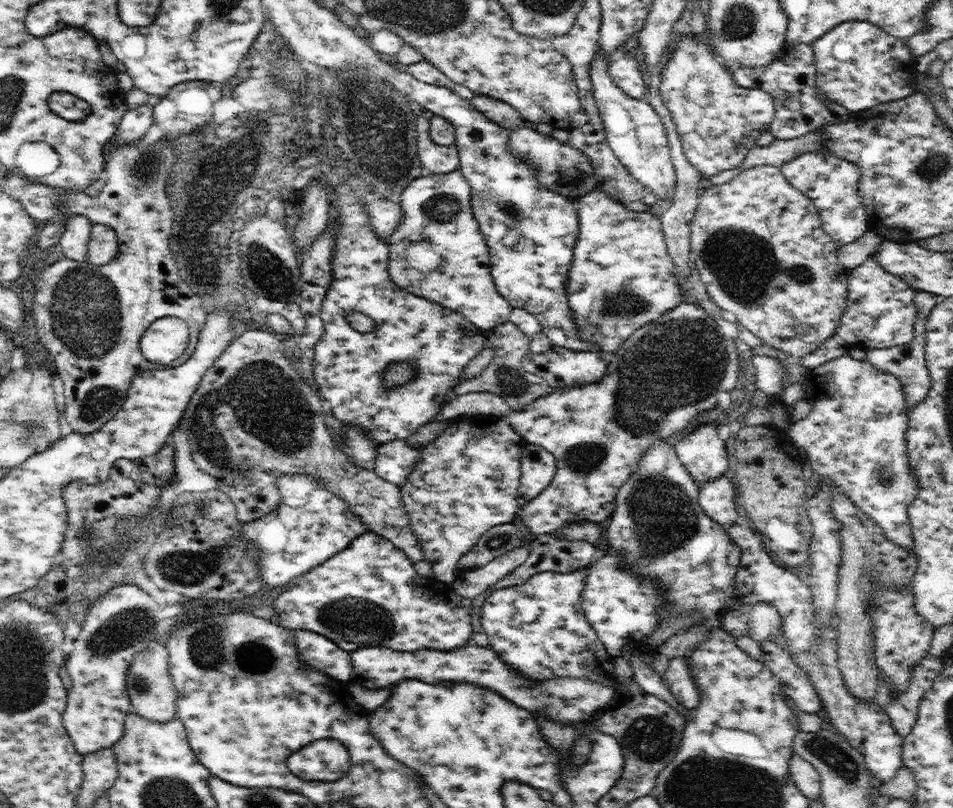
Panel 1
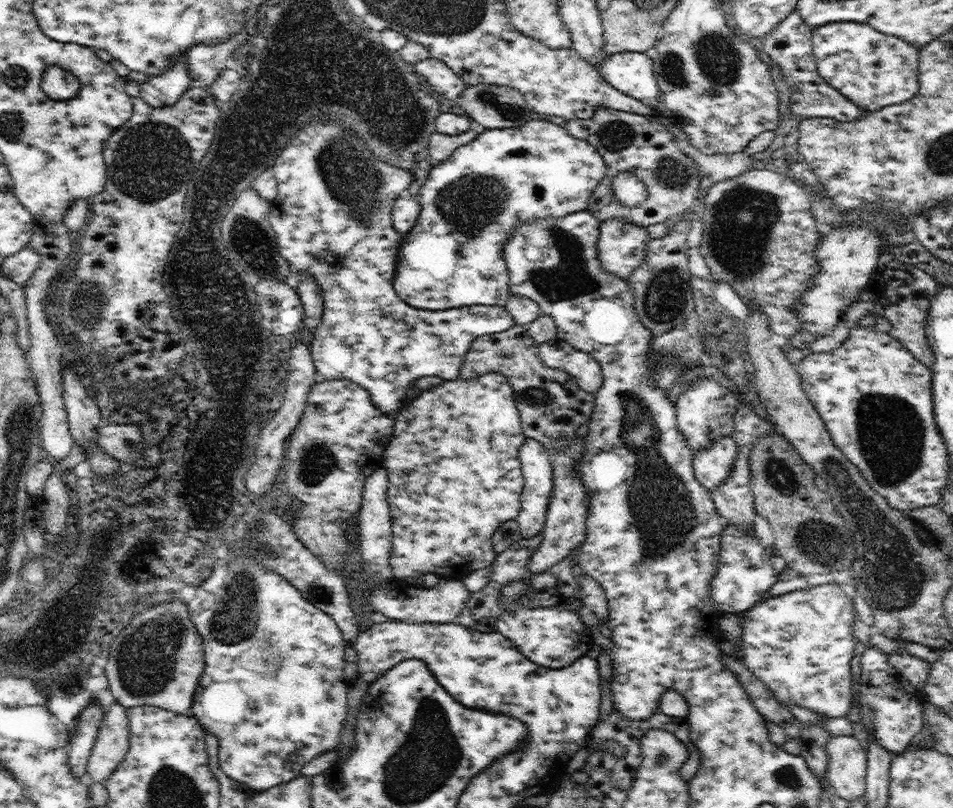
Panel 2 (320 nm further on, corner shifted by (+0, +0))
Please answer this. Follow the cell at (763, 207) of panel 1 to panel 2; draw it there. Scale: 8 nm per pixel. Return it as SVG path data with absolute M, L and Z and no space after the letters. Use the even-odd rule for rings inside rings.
M772 167L750 169L735 178L714 183L704 198L699 219L704 229L700 241L701 255L712 278L728 282L747 305L758 306L770 319L772 332L792 337L802 331L796 304L821 271L815 250L822 240L812 213L812 198L805 188L790 176L772 172Z

